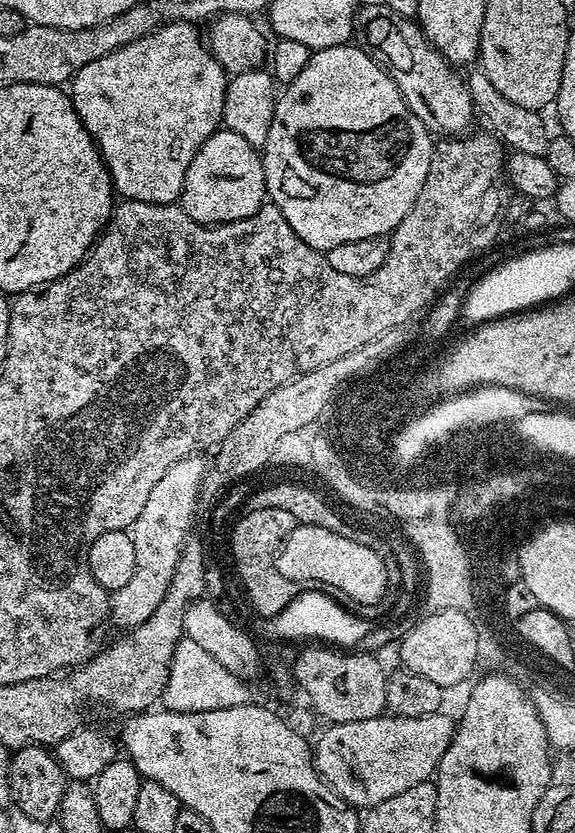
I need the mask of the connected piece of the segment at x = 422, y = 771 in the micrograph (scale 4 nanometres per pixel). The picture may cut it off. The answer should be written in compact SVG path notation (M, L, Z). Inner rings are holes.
M443 711L421 716L385 714L366 718L362 722L329 723L320 741L314 744L314 767L324 783L347 804L357 810L373 808L378 802L386 802L386 798L394 798L394 794L402 794L402 790L410 790L410 786L418 786L433 779L442 754L446 754L452 744L454 720L444 715Z

